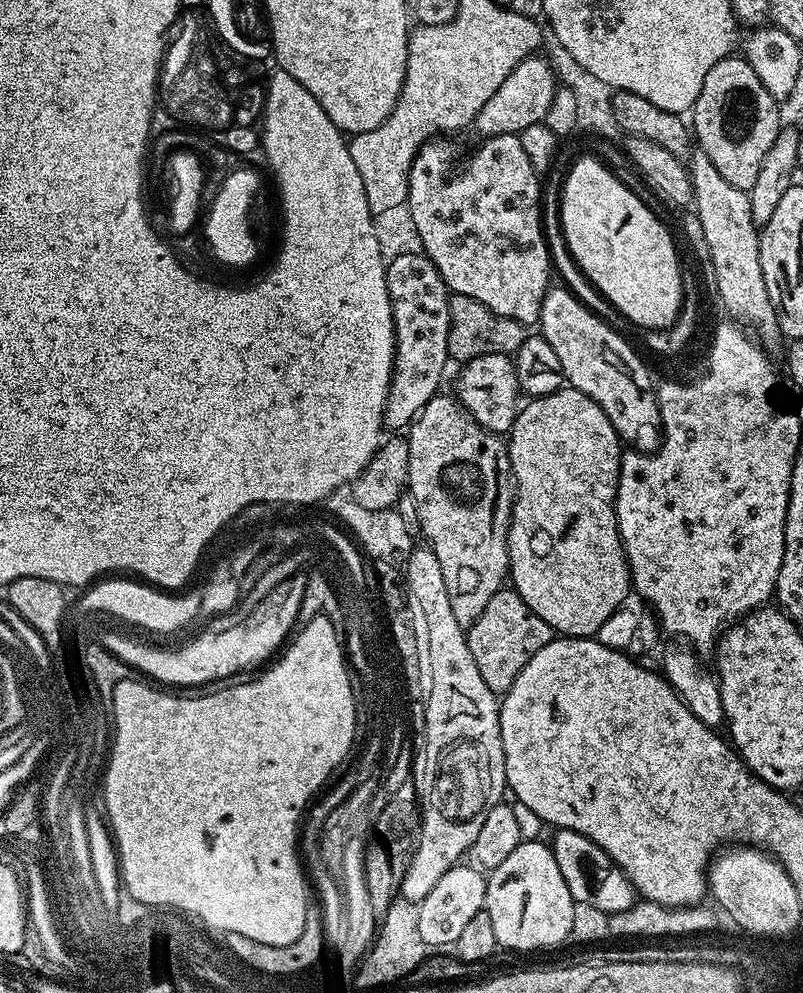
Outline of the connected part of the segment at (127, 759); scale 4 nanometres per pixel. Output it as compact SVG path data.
M316 616L300 633L297 631L295 635L291 637L290 643L283 649L284 657L277 662L273 668L265 667L257 680L248 680L245 684L236 684L233 688L224 688L221 692L212 692L209 696L171 696L171 691L162 690L166 692L159 692L159 687L153 686L151 683L139 684L136 678L129 678L118 682L116 688L112 692L110 699L110 712L114 717L116 715L116 724L114 720L114 736L116 732L116 741L114 739L110 744L110 755L106 760L106 771L104 776L104 808L108 811L106 813L107 823L110 825L111 835L114 837L115 849L119 857L119 875L122 877L123 887L128 887L127 895L131 897L137 904L143 906L159 906L161 908L170 908L173 910L179 910L181 913L189 912L189 917L195 918L201 925L207 926L209 929L216 929L222 932L233 932L234 934L246 934L246 938L254 938L254 942L262 942L266 946L286 946L290 942L294 942L302 934L302 930L306 926L306 910L310 907L310 900L308 900L308 888L304 885L304 872L302 867L302 856L298 851L298 833L302 828L302 817L305 815L306 809L313 803L315 792L323 786L328 780L328 775L343 762L348 756L348 751L351 750L353 741L357 737L352 732L352 700L346 698L346 682L344 680L344 668L339 668L334 663L334 658L337 656L336 652L336 639L341 636L336 628L327 620L324 616Z

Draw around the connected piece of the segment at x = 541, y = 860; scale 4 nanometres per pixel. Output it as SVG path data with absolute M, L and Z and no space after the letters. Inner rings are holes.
M521 839L519 846L502 861L502 866L491 869L486 879L484 911L490 914L494 938L501 949L536 952L539 948L552 948L572 936L576 901L545 841L543 844L540 840Z

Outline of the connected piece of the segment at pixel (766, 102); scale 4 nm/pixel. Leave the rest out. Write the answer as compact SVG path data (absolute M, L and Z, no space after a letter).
M740 54L722 58L722 62L713 66L702 82L702 94L698 94L696 105L690 110L690 128L695 143L696 140L700 143L697 144L699 151L714 162L718 174L730 186L745 190L754 186L758 170L762 170L762 158L774 146L781 127L780 104Z

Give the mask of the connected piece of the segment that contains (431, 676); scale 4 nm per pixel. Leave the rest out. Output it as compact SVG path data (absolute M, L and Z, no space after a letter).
M413 547L402 567L402 580L410 596L411 633L418 640L426 673L423 761L414 775L420 806L420 835L399 891L401 897L417 902L434 890L438 878L442 878L446 870L455 868L471 853L474 838L478 838L482 822L486 822L486 814L490 814L492 807L505 799L508 782L497 693L492 692L486 682L482 682L482 674L478 674L478 665L470 654L466 630L458 626L450 611L450 597L446 595L446 582L442 579L442 565L438 563L438 558L434 558L432 547L423 547Z

